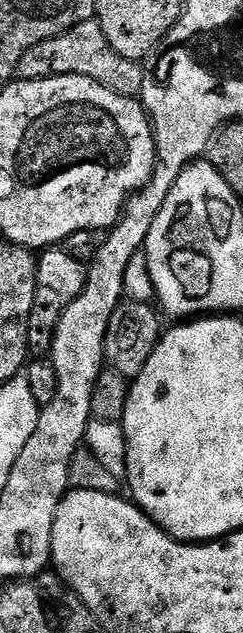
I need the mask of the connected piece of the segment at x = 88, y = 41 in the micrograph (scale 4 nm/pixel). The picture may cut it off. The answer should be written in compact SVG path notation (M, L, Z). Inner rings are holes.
M96 19L80 23L67 33L53 37L51 41L36 43L36 47L28 47L28 51L24 51L24 59L20 59L18 64L17 76L23 81L39 81L45 77L60 75L84 75L88 79L96 79L96 83L120 95L132 98L137 98L144 87L143 66L120 55L120 51L110 46Z

